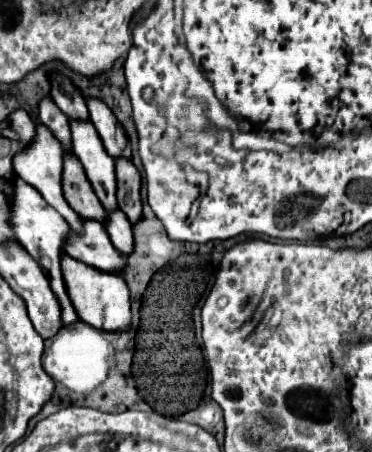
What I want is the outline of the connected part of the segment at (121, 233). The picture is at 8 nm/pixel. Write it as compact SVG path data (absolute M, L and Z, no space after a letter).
M114 210L108 212L108 220L104 224L106 232L112 238L112 244L122 252L122 254L132 254L132 246L134 246L134 238L132 238L132 222L126 218L124 212Z

